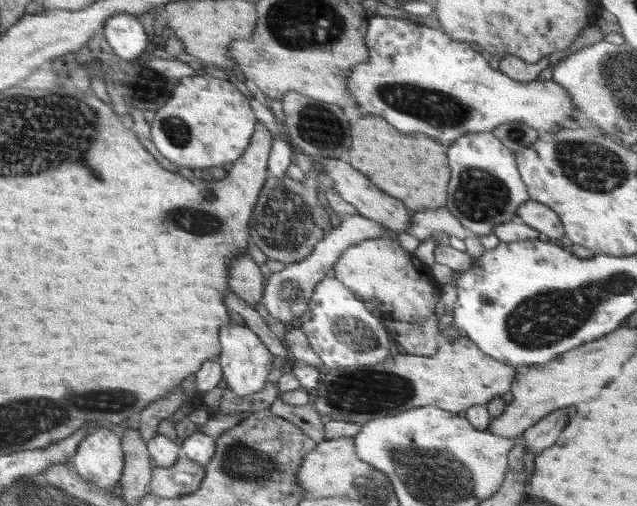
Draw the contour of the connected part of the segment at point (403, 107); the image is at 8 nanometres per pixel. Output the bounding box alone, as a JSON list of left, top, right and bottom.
[347,16,576,147]

